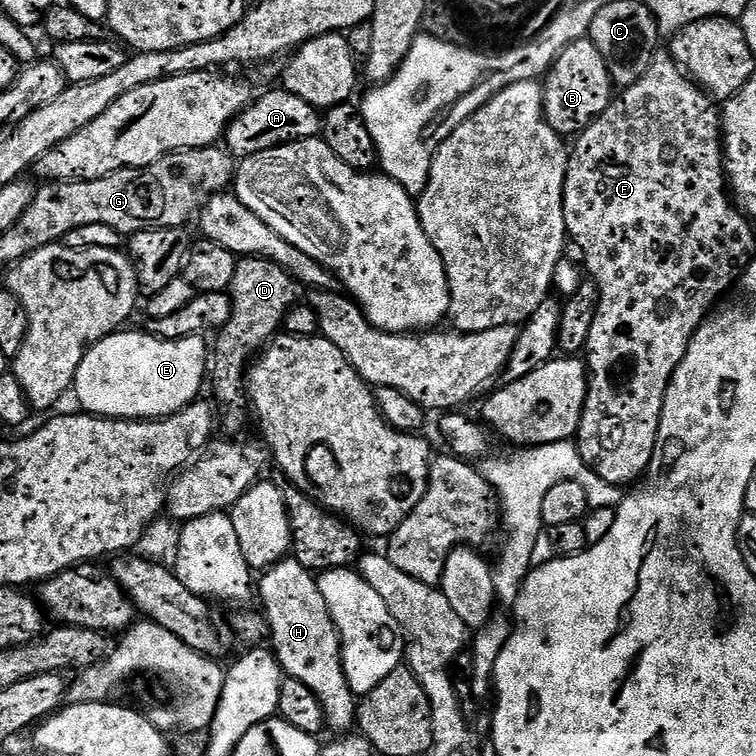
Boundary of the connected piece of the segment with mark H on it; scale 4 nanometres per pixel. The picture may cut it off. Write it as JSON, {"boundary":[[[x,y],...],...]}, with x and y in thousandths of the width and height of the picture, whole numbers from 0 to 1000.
{"boundary":[[[377,738],[369,741],[361,751],[353,753],[349,762],[341,767],[341,794],[349,798],[347,813],[352,821],[352,836],[360,848],[357,856],[365,865],[365,873],[370,882],[385,898],[394,902],[405,902],[410,913],[421,923],[421,929],[429,940],[429,955],[435,964],[440,963],[440,970],[460,971],[472,962],[471,939],[474,935],[474,922],[466,914],[463,902],[455,890],[455,864],[450,849],[450,836],[444,831],[442,817],[431,802],[431,791],[426,791],[423,784],[422,766],[415,757],[396,745],[390,738]]]}

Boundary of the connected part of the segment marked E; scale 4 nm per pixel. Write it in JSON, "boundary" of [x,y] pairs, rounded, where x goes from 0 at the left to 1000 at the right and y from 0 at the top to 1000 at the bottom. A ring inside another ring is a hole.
{"boundary":[[[160,437],[151,439],[148,443],[132,450],[126,458],[116,462],[116,466],[108,474],[108,484],[103,484],[103,495],[98,509],[98,524],[106,528],[106,534],[112,546],[134,553],[152,553],[155,556],[216,556],[218,550],[229,550],[231,545],[239,545],[242,540],[247,540],[250,534],[261,533],[265,512],[271,512],[272,493],[278,487],[278,460],[269,444],[253,444],[251,447],[241,447],[239,450],[213,450],[210,444],[192,442],[185,439],[169,439],[171,437]]]}

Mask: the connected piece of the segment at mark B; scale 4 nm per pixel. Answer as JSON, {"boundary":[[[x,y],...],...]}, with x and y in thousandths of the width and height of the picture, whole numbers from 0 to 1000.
{"boundary":[[[770,52],[749,61],[726,93],[717,111],[720,119],[720,153],[725,165],[747,183],[761,181],[778,169],[810,139],[812,112],[810,99],[786,56]]]}

